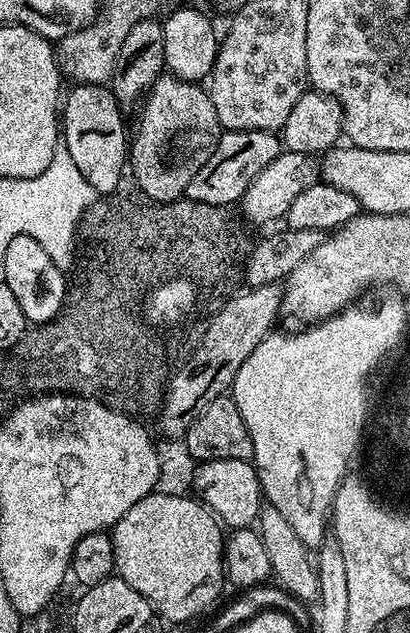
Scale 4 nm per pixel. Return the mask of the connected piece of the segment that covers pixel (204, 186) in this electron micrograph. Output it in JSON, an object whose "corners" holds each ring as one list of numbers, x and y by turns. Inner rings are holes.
{"corners":[[223,132,208,163,204,163,204,167,200,167,200,171,196,171,196,175,192,175,191,181,187,183,185,196,200,203,233,206,233,201,234,204,241,202,244,191,248,191,252,179,256,179,256,175,260,175,260,171,264,171,264,167,268,167,268,163,272,163,272,159,276,159,283,152,284,146,277,132]]}

